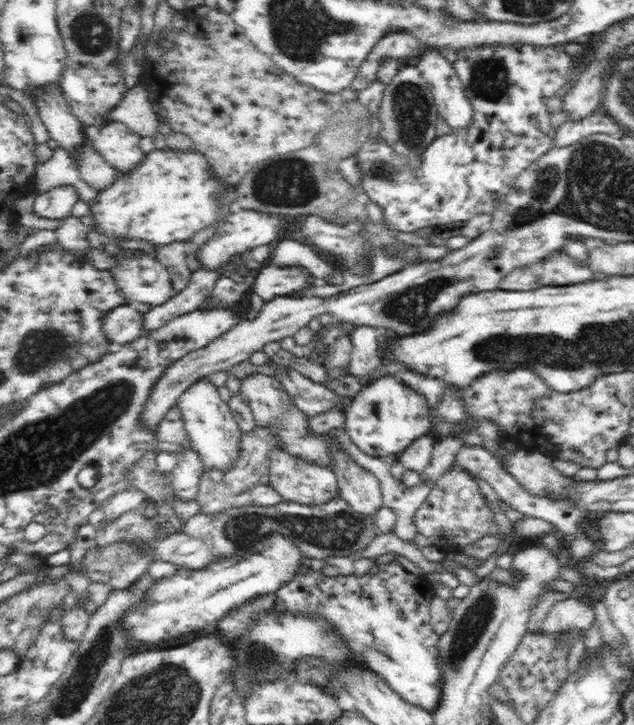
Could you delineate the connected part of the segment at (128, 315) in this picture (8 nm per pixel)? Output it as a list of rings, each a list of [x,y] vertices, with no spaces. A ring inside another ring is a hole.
[[[124,304],[108,310],[102,320],[102,331],[110,341],[130,344],[147,332],[142,322],[142,313],[137,311],[136,305]]]

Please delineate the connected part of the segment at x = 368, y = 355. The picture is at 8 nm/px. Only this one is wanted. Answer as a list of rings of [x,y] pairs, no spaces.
[[[357,326],[351,332],[352,354],[347,374],[369,381],[369,376],[381,364],[376,329],[372,326]]]

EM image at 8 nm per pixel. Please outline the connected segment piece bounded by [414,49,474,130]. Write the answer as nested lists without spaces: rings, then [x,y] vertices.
[[[424,49],[423,54],[419,56],[414,65],[420,70],[426,86],[434,96],[436,114],[440,115],[440,118],[453,130],[468,128],[472,122],[472,116],[474,116],[474,109],[472,109],[470,100],[465,96],[464,86],[458,79],[453,65],[436,49]]]

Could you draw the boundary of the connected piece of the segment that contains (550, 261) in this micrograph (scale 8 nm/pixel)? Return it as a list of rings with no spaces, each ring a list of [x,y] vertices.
[[[560,252],[550,254],[542,264],[542,270],[542,286],[568,286],[594,278],[608,278],[606,274],[590,272],[586,266],[576,264],[576,260]]]

